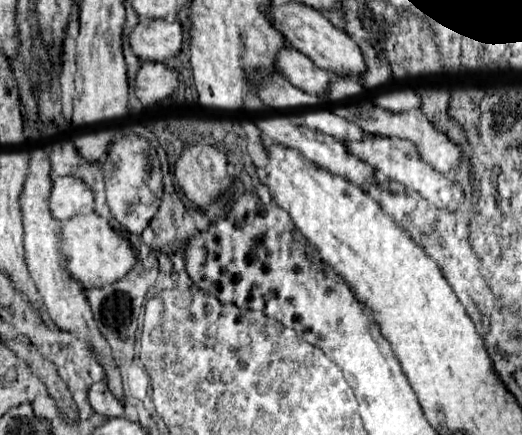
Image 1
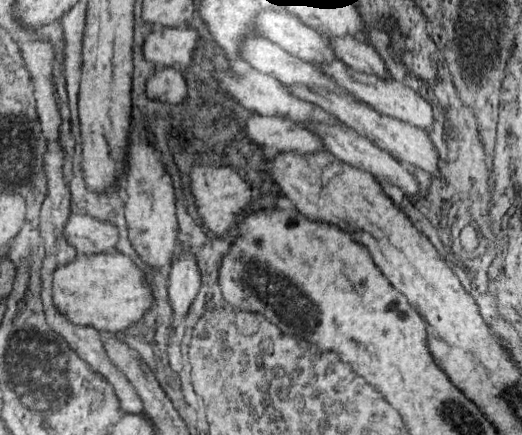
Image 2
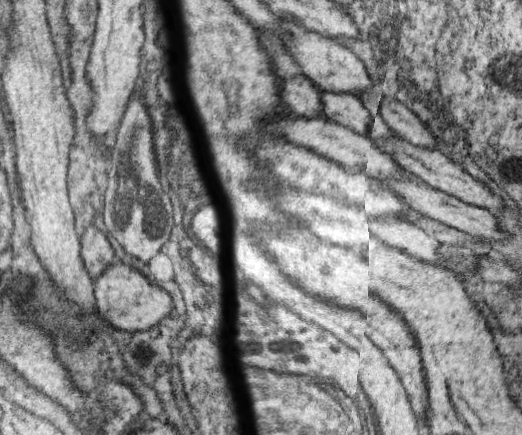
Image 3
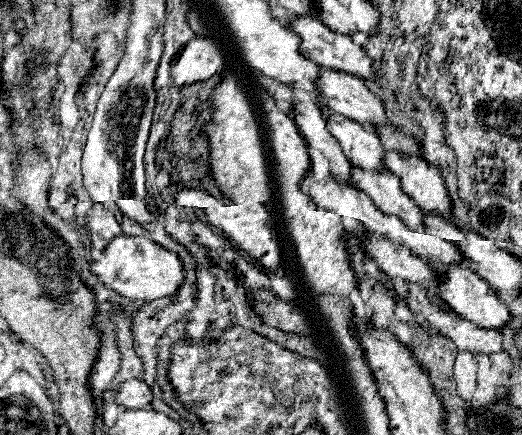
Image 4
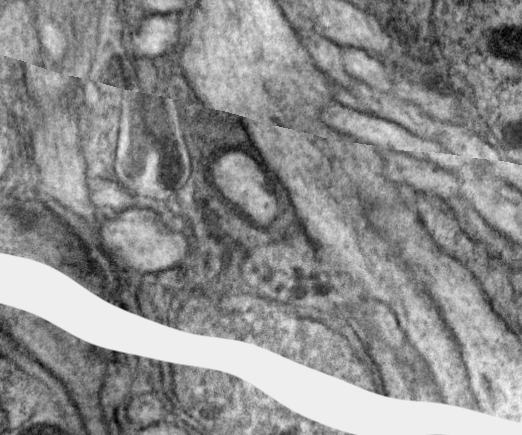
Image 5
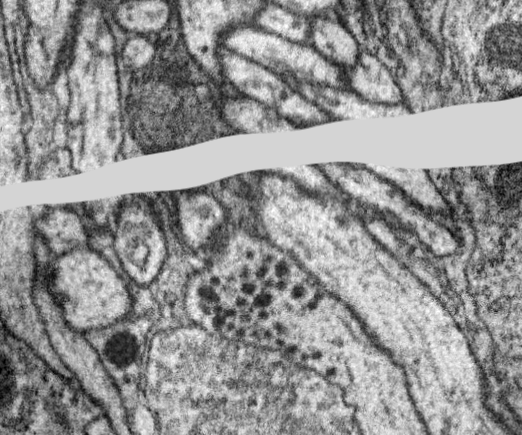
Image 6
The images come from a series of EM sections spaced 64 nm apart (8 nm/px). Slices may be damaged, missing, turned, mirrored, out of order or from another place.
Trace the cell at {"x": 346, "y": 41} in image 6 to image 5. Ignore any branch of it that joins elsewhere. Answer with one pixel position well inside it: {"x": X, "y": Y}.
{"x": 366, "y": 68}

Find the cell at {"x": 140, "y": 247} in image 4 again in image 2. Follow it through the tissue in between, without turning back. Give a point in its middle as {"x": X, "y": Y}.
{"x": 112, "y": 292}

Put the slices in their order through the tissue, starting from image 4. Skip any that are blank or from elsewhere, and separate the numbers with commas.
4, 5, 3, 1, 6, 2

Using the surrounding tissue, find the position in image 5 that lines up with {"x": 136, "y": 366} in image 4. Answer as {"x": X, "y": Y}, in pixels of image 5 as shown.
{"x": 153, "y": 376}

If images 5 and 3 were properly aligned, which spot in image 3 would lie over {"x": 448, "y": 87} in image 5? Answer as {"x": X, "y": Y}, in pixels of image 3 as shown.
{"x": 448, "y": 122}

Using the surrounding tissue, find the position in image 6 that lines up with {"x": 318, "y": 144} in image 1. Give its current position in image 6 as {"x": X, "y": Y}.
{"x": 324, "y": 180}

